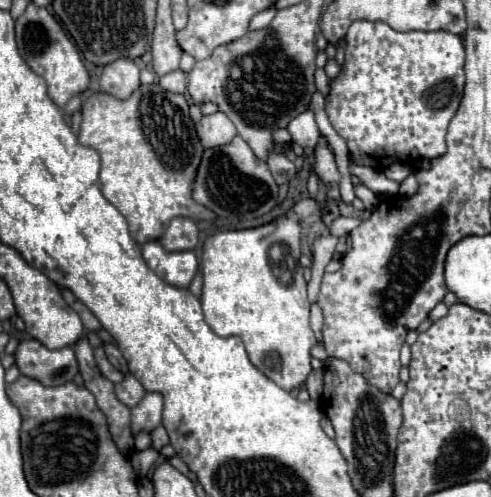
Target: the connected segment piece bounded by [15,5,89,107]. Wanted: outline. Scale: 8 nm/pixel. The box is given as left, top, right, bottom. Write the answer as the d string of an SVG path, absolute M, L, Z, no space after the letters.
M29 5L25 13L17 19L15 31L17 31L17 45L21 57L37 75L45 79L49 97L57 107L63 107L71 97L89 89L89 73L81 61L77 47L69 41L63 27L55 21L55 17L45 7Z

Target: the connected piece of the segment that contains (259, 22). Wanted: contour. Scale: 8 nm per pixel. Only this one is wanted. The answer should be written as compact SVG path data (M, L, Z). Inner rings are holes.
M269 7L269 9L261 11L261 13L257 13L257 15L251 19L251 29L253 29L253 31L257 31L257 29L265 29L265 27L271 23L271 19L275 17L275 13L277 13L275 7Z

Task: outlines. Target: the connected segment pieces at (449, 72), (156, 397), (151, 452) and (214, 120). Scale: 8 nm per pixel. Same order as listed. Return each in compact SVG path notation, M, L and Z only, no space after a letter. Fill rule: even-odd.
M355 21L349 27L347 35L345 35L345 67L341 69L339 77L331 81L331 93L327 97L327 107L325 107L333 129L347 141L351 161L357 163L357 165L377 167L377 171L385 171L395 161L415 161L415 159L423 159L423 157L425 159L441 157L447 151L447 145L445 145L447 125L449 125L451 117L457 113L457 107L459 107L461 97L463 97L463 87L465 87L463 63L465 63L463 41L455 33L449 33L449 31L409 31L409 33L399 33L399 31L393 31L383 21L375 21L375 23L373 21Z
M147 393L143 401L135 409L131 409L133 435L137 435L139 431L153 431L157 425L161 425L161 413L163 413L163 395Z
M149 447L149 449L145 449L145 451L139 451L139 453L133 453L133 455L131 455L131 463L133 463L133 467L135 467L135 471L137 471L139 477L149 475L149 471L151 471L151 467L155 465L157 459L159 459L159 451L153 449L153 447Z
M221 111L203 117L197 123L197 133L199 133L199 139L201 139L203 147L221 147L221 145L227 145L237 135L235 125Z

